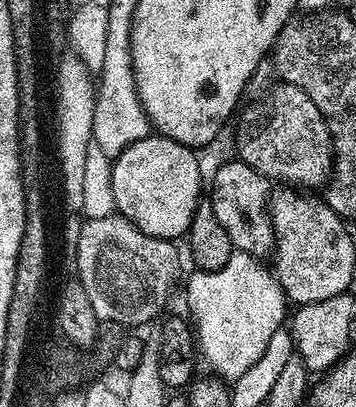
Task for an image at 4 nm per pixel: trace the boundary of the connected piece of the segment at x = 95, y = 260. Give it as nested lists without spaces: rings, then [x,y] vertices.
[[[120,214],[99,219],[86,219],[81,224],[76,271],[77,282],[88,295],[96,317],[100,321],[116,321],[127,329],[138,329],[141,323],[150,323],[170,299],[174,278],[178,275],[178,251],[173,242],[144,233],[132,221]]]

